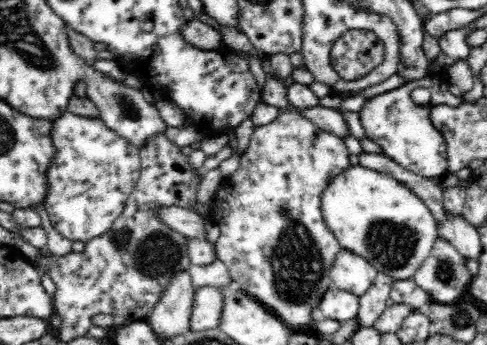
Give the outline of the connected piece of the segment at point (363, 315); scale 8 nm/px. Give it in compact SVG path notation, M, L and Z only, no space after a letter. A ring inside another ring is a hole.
M380 273L377 282L359 297L359 311L356 318L358 328L375 327L376 321L387 307L386 300L394 282L390 276Z

